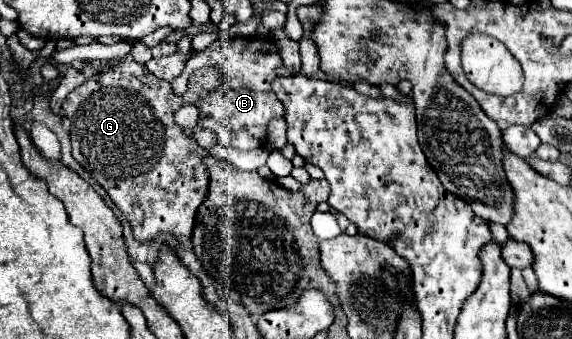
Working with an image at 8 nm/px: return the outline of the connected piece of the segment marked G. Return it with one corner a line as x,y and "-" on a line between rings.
122,61
108,71
94,73
64,99
62,113
72,121
74,159
126,215
138,241
148,241
158,233
192,235
196,209
208,193
210,175
202,163
208,151
184,135
174,121
174,111
182,105
198,103
226,81
228,75
224,71
204,67
192,73
186,95
178,97
168,81
158,79
144,65

